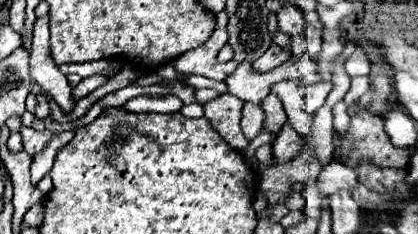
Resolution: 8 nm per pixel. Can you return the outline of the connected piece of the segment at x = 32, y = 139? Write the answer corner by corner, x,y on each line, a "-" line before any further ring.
26,126
20,128
20,134
22,134
22,146
24,146
24,152
28,152
30,156
42,152
44,146
46,146
46,142
54,136
54,132
50,132
50,130
36,132
36,130
26,128

